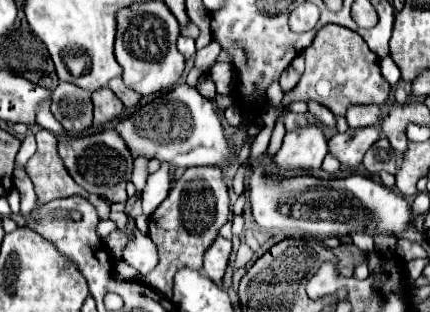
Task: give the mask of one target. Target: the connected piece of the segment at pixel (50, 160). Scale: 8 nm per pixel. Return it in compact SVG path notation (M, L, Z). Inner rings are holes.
M39 129L39 131L35 133L35 137L37 137L37 151L35 151L35 155L27 161L25 169L27 169L27 173L29 173L29 177L31 177L33 185L35 185L37 205L43 207L45 203L49 203L49 201L53 201L53 199L81 195L81 197L89 199L89 201L95 205L99 219L109 219L109 203L107 203L105 199L101 199L99 195L87 193L87 191L85 191L83 187L79 187L79 185L73 181L73 177L67 173L67 169L65 169L65 165L63 165L63 161L61 161L61 157L59 157L59 153L57 153L57 137L55 137L53 133L45 131L45 129Z

